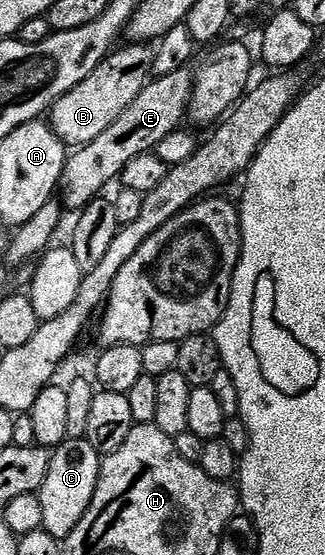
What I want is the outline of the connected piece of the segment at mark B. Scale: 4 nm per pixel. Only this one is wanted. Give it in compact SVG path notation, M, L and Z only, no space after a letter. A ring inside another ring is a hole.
M126 43L123 46L123 49L118 47L107 53L88 79L72 87L72 91L50 106L48 124L68 147L87 145L103 131L108 131L152 79L155 46L150 43Z

